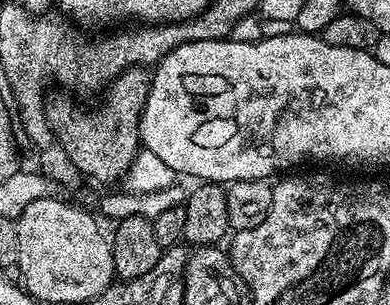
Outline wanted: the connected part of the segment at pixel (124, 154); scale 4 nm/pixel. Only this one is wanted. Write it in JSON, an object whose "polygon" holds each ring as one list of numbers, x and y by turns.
{"polygon":[[129,67,111,80,106,88,108,103,96,111,87,107,71,107,67,99,46,100,46,126,65,149,69,161,80,176,99,183,115,183,124,178,134,163,140,148,139,119,151,88,148,72,141,67]]}

